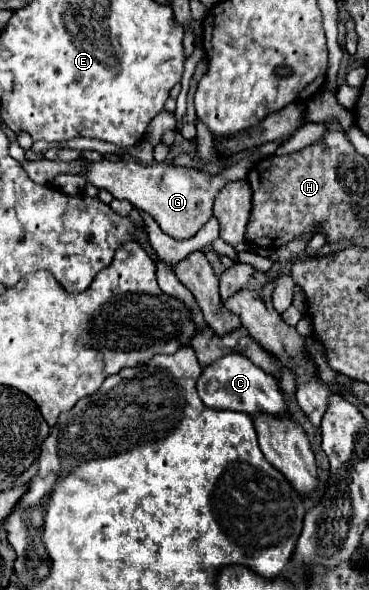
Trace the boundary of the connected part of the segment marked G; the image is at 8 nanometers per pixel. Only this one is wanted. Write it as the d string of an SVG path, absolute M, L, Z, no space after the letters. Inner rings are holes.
M100 160L100 162L86 164L82 178L94 184L96 188L108 190L114 198L128 200L136 208L148 212L160 224L160 228L172 238L186 240L186 238L192 238L204 226L204 222L212 216L212 204L220 188L230 180L246 178L248 170L250 170L250 160L240 160L238 164L234 164L232 168L216 176L210 176L194 168L182 168L182 166L172 166L172 164L142 166L134 160L130 162Z

